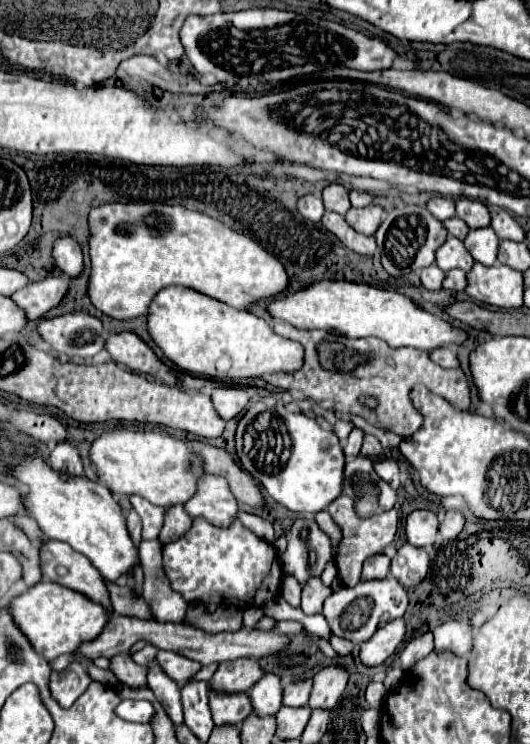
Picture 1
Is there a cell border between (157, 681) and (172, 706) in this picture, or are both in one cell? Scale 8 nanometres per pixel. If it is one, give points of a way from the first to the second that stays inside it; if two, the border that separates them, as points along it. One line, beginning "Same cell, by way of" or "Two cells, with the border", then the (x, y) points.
Same cell, by way of (168, 694)

